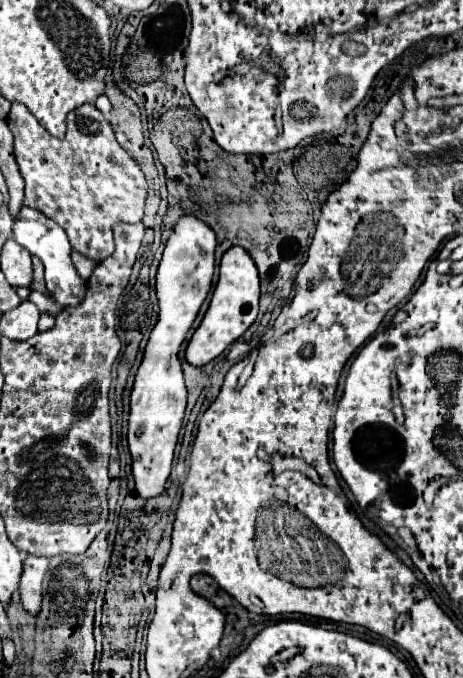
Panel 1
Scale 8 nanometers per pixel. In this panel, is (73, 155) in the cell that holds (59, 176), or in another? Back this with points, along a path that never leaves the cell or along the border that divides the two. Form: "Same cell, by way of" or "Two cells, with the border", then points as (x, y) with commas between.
Same cell, by way of (67, 169)

